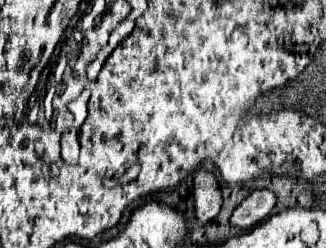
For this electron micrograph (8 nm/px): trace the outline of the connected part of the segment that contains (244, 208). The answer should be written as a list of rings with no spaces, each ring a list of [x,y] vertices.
[[[255,189],[243,199],[243,203],[233,211],[231,225],[237,229],[249,229],[263,221],[275,205],[275,195],[269,189]]]

